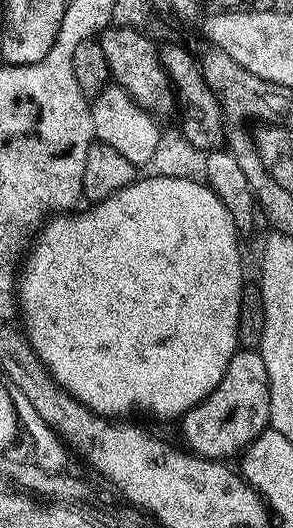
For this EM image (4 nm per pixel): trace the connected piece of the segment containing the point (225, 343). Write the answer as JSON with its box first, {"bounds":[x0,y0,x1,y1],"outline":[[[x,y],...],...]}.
{"bounds":[21,176,245,419],"outline":[[[143,176],[103,202],[94,203],[89,209],[92,210],[87,210],[84,214],[75,212],[70,216],[59,216],[48,221],[38,235],[37,242],[40,242],[40,246],[36,245],[30,251],[32,254],[27,262],[27,275],[24,278],[22,275],[21,278],[23,314],[27,317],[25,333],[31,340],[31,347],[39,354],[39,359],[47,365],[47,372],[55,377],[58,386],[63,387],[71,397],[96,414],[127,416],[130,410],[140,410],[143,414],[156,414],[159,418],[178,419],[201,400],[208,398],[217,388],[217,384],[221,384],[229,368],[229,360],[233,360],[235,351],[240,349],[239,321],[243,312],[245,293],[243,254],[239,251],[240,231],[230,211],[215,191],[206,181],[193,178]]]}

